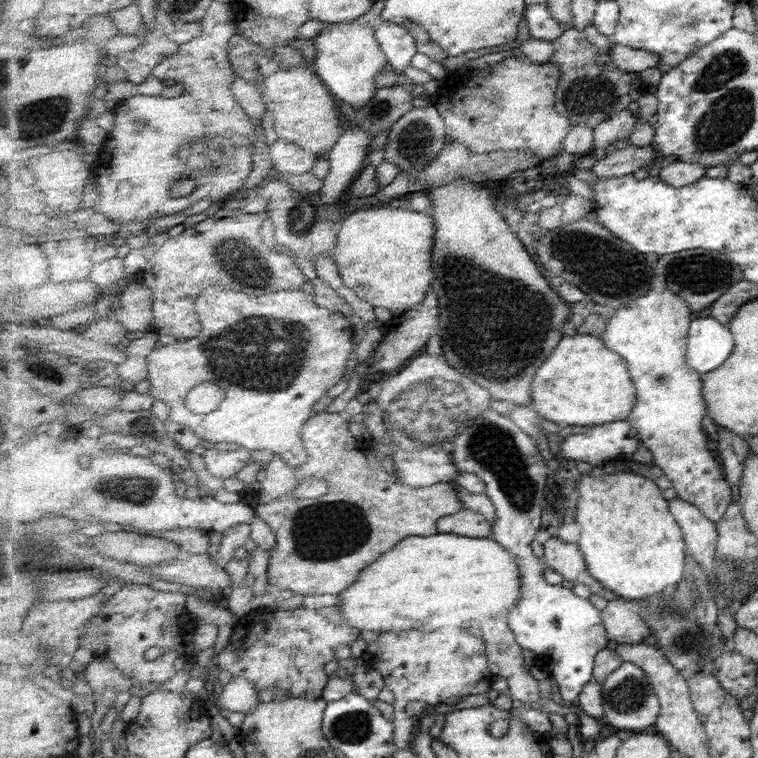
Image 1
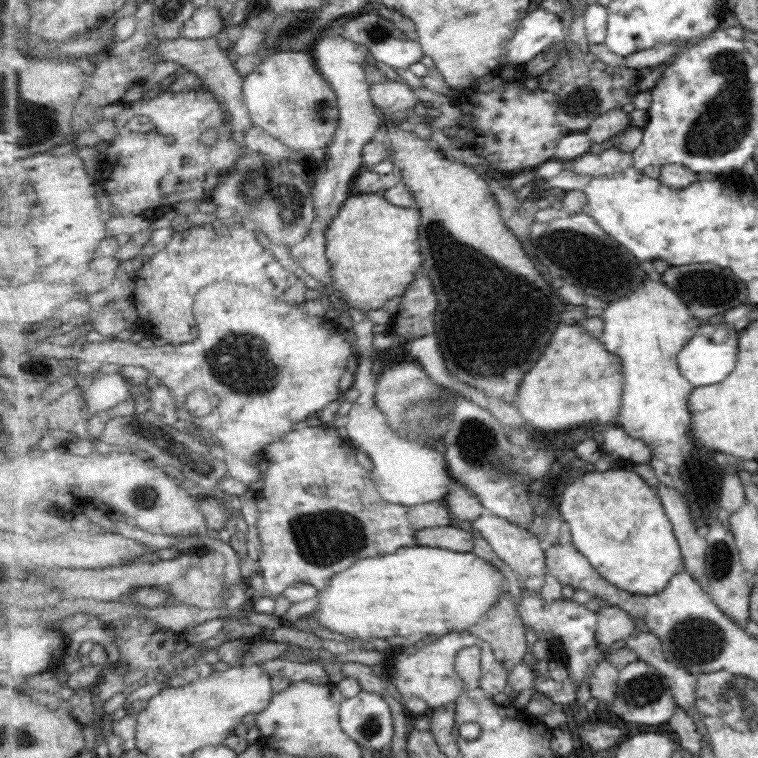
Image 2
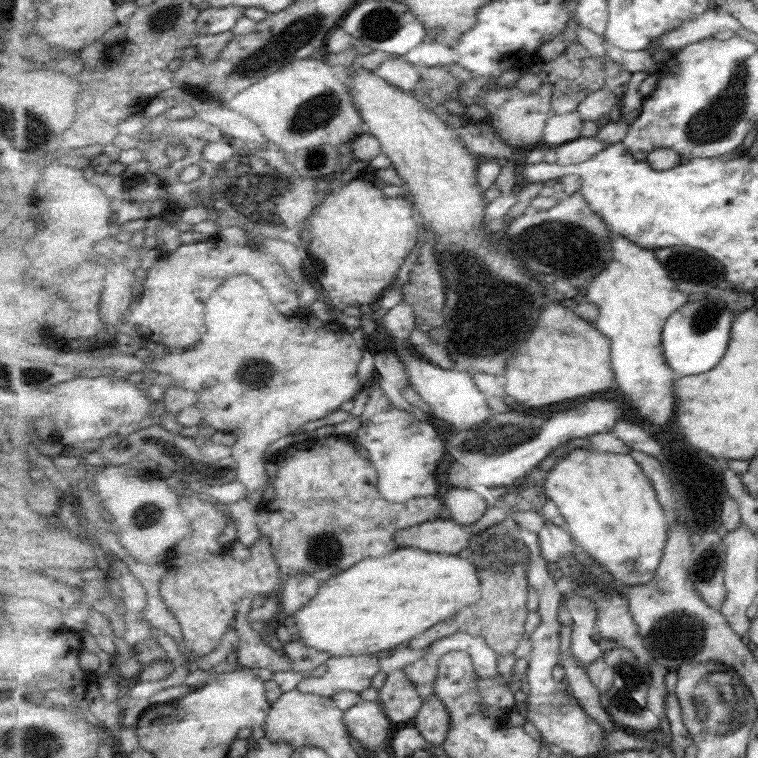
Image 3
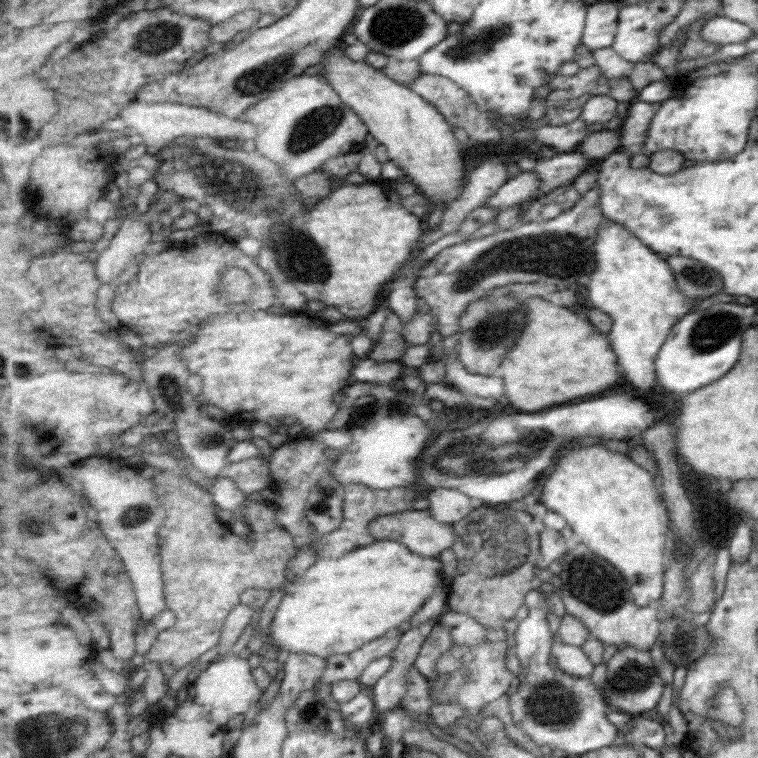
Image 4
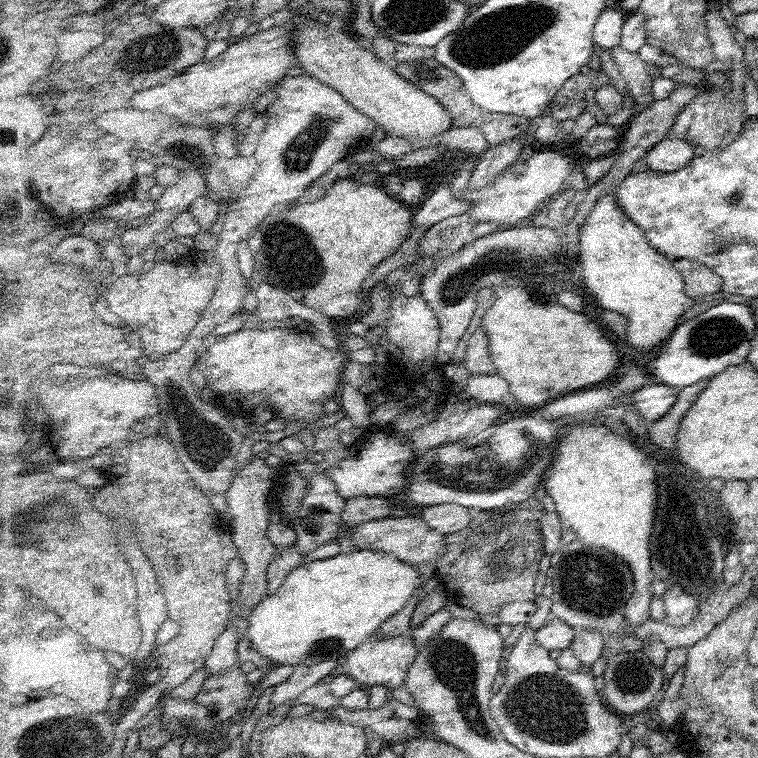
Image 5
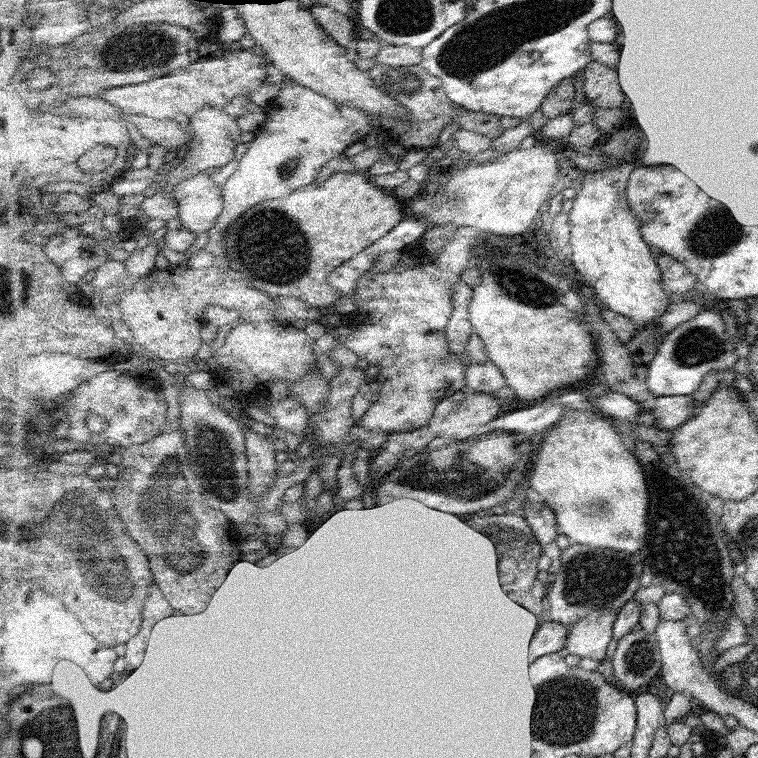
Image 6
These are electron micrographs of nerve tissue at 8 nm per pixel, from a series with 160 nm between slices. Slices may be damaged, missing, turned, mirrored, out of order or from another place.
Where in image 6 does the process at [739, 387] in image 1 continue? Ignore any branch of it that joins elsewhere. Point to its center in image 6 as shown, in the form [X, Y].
[723, 449]

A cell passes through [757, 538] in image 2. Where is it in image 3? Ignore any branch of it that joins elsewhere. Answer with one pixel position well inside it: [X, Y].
[743, 549]

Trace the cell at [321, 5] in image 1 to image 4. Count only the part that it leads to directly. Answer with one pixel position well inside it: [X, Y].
[217, 2]

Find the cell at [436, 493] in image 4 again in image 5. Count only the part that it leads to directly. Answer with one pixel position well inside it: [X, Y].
[450, 519]

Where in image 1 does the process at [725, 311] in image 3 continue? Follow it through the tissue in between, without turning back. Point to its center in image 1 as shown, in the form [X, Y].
[711, 342]

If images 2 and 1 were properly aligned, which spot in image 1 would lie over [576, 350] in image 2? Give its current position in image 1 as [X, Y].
[577, 347]

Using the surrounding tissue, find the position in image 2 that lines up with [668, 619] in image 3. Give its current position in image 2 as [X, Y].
[685, 626]

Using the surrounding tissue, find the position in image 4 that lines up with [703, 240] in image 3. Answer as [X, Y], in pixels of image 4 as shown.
[710, 249]

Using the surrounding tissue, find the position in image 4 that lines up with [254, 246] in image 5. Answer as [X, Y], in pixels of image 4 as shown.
[248, 240]

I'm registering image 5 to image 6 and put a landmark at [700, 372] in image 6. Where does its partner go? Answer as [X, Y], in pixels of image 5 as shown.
[706, 364]

